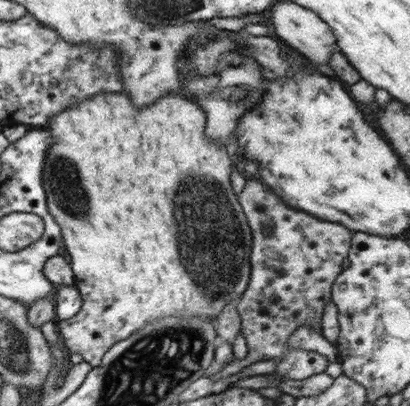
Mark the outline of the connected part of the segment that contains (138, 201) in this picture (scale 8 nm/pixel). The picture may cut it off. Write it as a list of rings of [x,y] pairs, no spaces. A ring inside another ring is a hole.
[[[181,90],[178,93],[165,94],[165,97],[154,101],[152,106],[146,105],[140,110],[130,100],[131,98],[124,92],[98,93],[85,101],[80,101],[77,105],[67,106],[67,109],[54,115],[44,126],[40,126],[50,133],[52,141],[42,167],[42,186],[46,195],[47,209],[61,228],[66,252],[70,254],[69,265],[75,276],[74,286],[79,290],[83,300],[82,308],[76,316],[57,321],[59,338],[67,356],[80,354],[93,368],[101,366],[104,354],[113,344],[128,338],[144,324],[158,320],[162,316],[172,316],[172,314],[210,316],[211,321],[215,322],[217,314],[226,304],[242,296],[251,275],[253,234],[243,208],[238,204],[238,196],[230,184],[230,173],[234,169],[232,160],[226,148],[220,148],[208,138],[205,110],[202,110],[201,105],[194,102],[194,99],[184,95]]]

